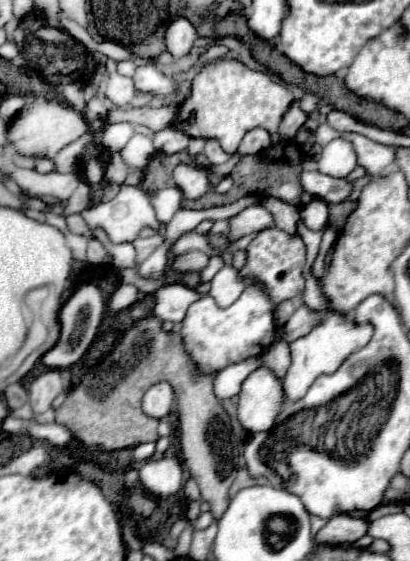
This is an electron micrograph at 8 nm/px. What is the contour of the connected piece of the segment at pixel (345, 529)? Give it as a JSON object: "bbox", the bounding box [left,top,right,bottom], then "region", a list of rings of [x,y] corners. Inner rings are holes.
{"bbox":[315,514,371,544],"region":[[[349,514],[333,516],[315,536],[315,542],[333,542],[333,544],[345,544],[345,542],[357,542],[361,536],[367,534],[371,522],[367,518],[351,518]]]}

